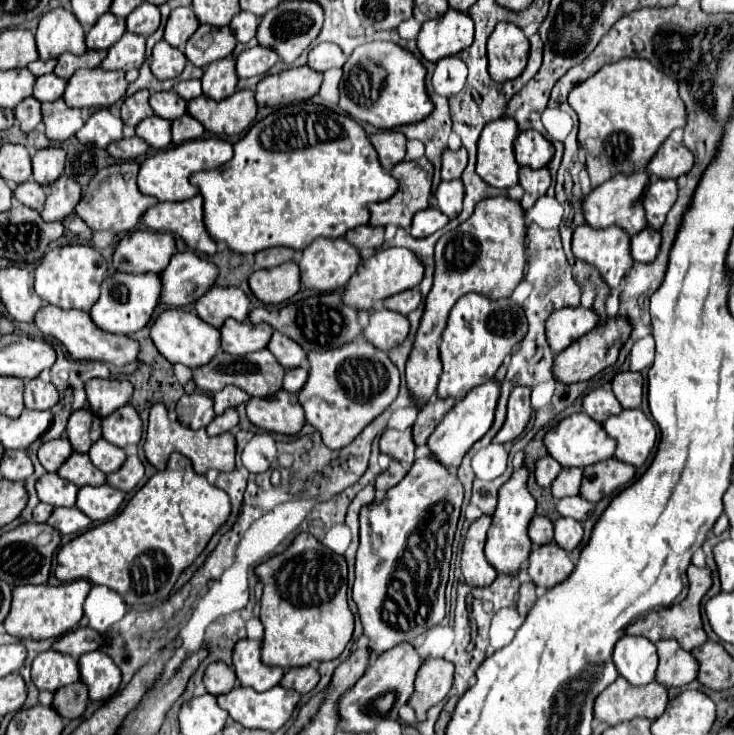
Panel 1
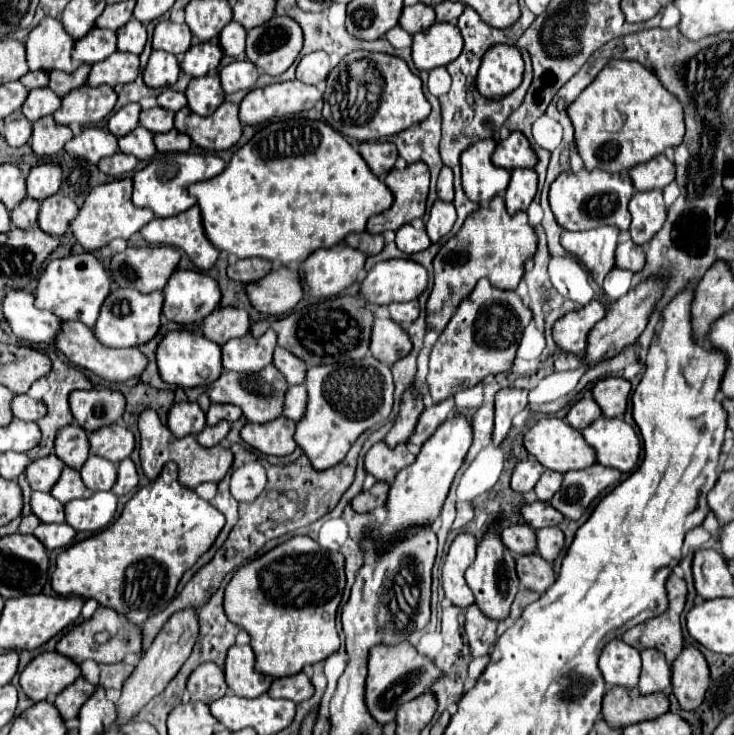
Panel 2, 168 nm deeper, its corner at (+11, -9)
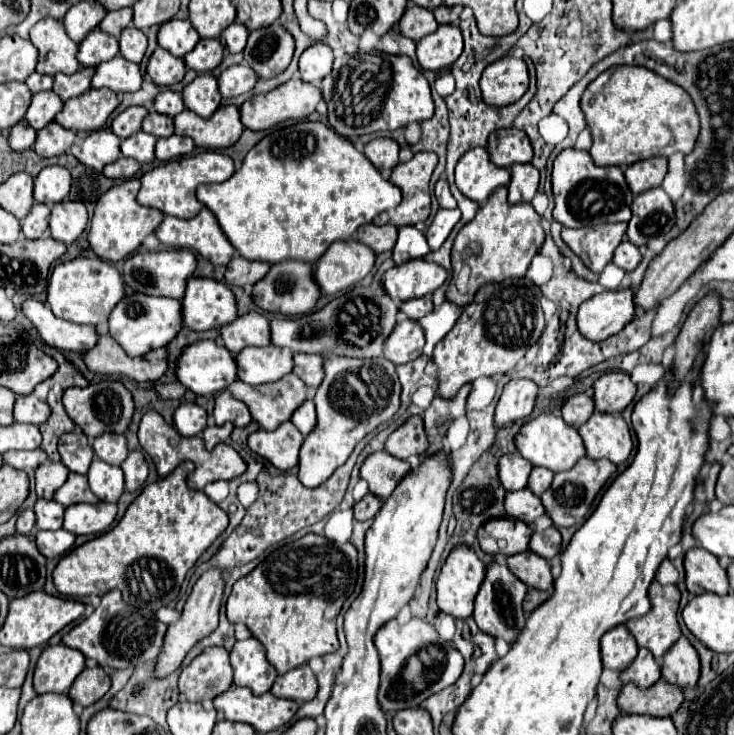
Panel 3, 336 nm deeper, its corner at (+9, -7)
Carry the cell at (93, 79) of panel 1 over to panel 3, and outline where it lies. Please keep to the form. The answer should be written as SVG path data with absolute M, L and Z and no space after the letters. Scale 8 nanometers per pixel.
M89 89L87 93L65 101L63 111L55 121L73 131L97 131L105 127L117 105L117 95L111 89Z

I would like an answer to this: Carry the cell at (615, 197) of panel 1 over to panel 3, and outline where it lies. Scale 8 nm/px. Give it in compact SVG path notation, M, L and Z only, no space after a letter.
M565 149L553 163L553 217L563 227L591 227L599 223L617 223L631 219L631 191L621 167L597 167L589 151Z

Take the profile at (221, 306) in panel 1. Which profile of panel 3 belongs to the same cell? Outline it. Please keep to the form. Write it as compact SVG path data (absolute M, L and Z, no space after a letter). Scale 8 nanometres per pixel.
M255 311L237 317L231 325L223 327L219 333L225 347L233 355L237 355L239 351L243 351L243 347L249 347L249 345L255 345L255 347L271 345L269 321Z

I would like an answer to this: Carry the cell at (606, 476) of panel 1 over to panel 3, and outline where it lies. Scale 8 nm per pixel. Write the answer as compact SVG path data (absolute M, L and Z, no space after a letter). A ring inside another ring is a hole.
M583 457L583 459L579 459L579 461L573 465L573 469L563 471L563 473L557 473L557 475L553 477L551 487L541 495L541 503L543 503L543 507L545 507L545 513L551 517L551 521L555 523L555 527L557 527L557 529L561 529L561 527L571 527L571 525L575 525L577 521L581 521L581 519L589 513L591 503L593 503L593 499L597 497L597 493L601 491L601 487L607 483L607 479L609 479L615 471L617 471L617 467L615 467L611 461L607 461L607 459L593 461L593 459ZM577 491L583 491L583 495L579 497Z

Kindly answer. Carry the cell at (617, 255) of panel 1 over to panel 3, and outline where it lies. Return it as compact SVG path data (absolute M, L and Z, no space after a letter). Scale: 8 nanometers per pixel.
M603 223L587 229L563 229L561 237L591 271L601 273L623 241L625 229L627 223Z

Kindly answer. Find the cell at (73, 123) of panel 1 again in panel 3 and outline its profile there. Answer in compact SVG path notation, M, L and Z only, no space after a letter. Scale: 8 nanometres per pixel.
M53 121L51 125L37 131L37 141L35 141L33 149L41 157L55 157L55 155L67 153L71 149L71 145L75 143L75 139L77 139L75 131L69 131Z

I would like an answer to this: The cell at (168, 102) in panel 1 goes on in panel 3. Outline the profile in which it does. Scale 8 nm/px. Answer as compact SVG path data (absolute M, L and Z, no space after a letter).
M151 111L145 119L143 119L143 131L155 137L169 137L173 133L173 119L161 113Z

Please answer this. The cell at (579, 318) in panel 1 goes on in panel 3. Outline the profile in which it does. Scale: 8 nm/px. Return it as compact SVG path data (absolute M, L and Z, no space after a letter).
M635 289L605 291L579 307L579 331L591 341L603 341L619 333L635 319Z

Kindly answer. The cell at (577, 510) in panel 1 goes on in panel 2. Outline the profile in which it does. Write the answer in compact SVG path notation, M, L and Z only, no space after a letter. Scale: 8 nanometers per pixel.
M535 501L529 503L521 509L521 515L525 517L525 521L533 527L533 529L541 529L541 527L557 527L565 515L557 513L557 509L553 509L549 503L543 501Z

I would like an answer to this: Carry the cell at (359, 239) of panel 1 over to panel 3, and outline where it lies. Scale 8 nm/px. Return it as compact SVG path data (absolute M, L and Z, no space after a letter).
M387 223L387 225L363 225L359 227L357 235L355 235L361 243L369 245L375 253L383 253L383 251L391 251L397 239L397 227Z

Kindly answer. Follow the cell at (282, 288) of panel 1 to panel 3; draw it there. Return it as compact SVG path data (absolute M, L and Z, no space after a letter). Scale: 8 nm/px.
M283 261L283 263L271 265L269 273L259 283L255 283L253 301L257 307L271 313L281 313L291 317L301 317L309 313L319 301L319 285L313 279L313 267L303 261Z

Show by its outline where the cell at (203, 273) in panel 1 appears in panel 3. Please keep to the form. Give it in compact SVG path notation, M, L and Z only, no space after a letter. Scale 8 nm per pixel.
M193 277L183 297L183 323L193 331L221 329L237 317L237 301L231 289L215 279Z

